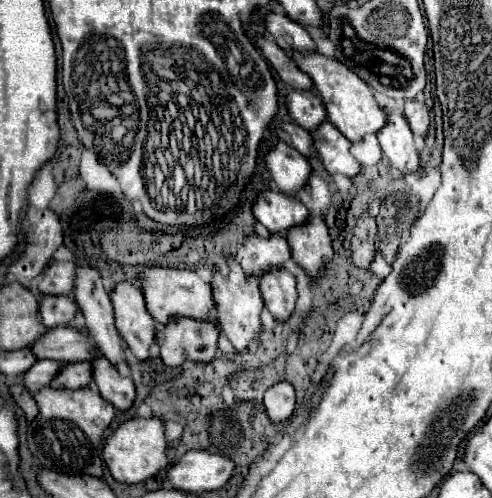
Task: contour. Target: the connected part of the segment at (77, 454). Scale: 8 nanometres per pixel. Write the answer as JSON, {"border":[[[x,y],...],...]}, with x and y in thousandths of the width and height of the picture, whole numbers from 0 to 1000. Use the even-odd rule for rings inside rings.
{"border":[[[85,779],[69,791],[81,835],[77,859],[57,876],[61,908],[81,924],[81,932],[98,944],[134,952],[134,956],[195,956],[207,960],[211,924],[207,924],[207,876],[215,859],[228,851],[236,823],[220,803],[211,803],[199,783],[167,779],[167,783],[110,783]],[[93,859],[93,876],[89,876]]]}

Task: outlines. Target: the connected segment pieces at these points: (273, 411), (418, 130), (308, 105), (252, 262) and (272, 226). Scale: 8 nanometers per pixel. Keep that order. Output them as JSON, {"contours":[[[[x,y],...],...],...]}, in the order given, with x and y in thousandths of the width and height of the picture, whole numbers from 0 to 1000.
{"contours":[[[[581,763],[557,771],[537,787],[537,815],[545,835],[557,847],[573,847],[593,835],[598,815],[602,815],[602,795],[598,795],[598,775]]],[[[854,197],[829,201],[821,229],[825,229],[825,241],[829,241],[837,265],[850,269],[850,273],[858,273],[858,277],[866,277],[874,233],[870,233],[870,217],[862,213],[862,205]]],[[[589,181],[581,193],[589,233],[618,257],[642,261],[663,241],[663,217],[646,189],[626,181]]],[[[508,474],[500,478],[496,506],[488,506],[488,534],[496,550],[528,558],[537,546],[573,538],[581,522],[589,522],[589,494],[577,474],[549,474],[545,482],[528,474]]],[[[541,382],[516,410],[516,434],[545,458],[549,470],[565,470],[622,450],[630,426],[606,398],[577,394],[565,382]]]]}

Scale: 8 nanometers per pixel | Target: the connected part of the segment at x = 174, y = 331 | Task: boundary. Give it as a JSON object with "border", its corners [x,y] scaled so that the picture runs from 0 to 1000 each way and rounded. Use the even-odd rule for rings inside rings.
{"border":[[[358,643],[350,659],[321,667],[325,719],[337,735],[362,739],[378,723],[431,727],[443,703],[443,671],[435,651],[398,643]]]}

